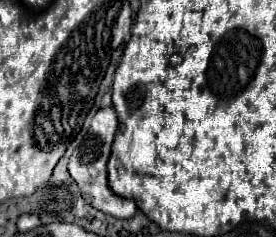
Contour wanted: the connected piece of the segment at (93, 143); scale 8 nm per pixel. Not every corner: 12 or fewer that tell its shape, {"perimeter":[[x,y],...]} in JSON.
{"perimeter":[[99,109],[69,173],[83,199],[117,219],[135,201],[109,189],[107,161],[119,123]]}

